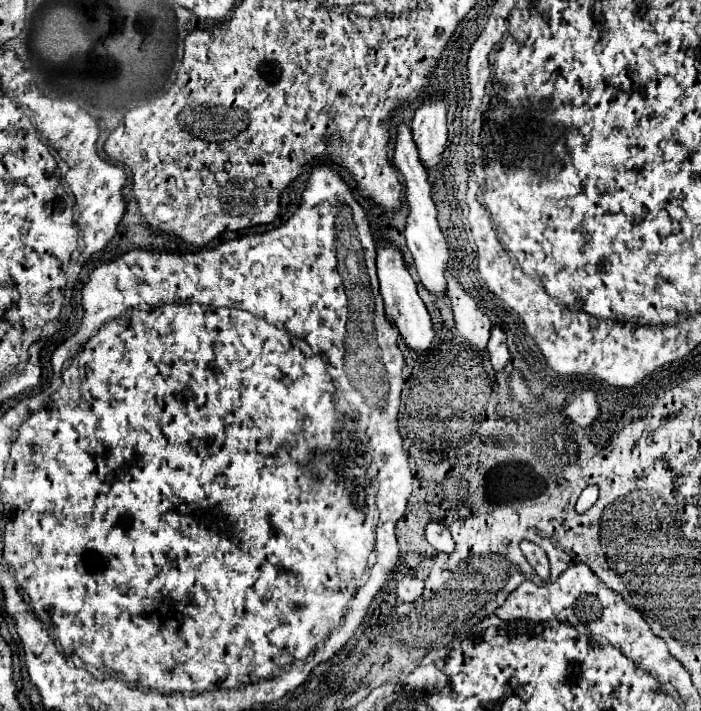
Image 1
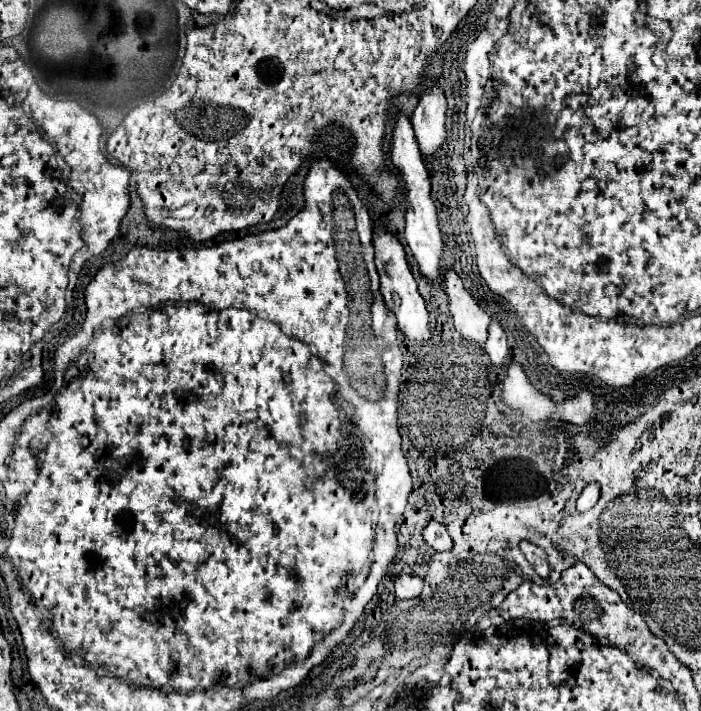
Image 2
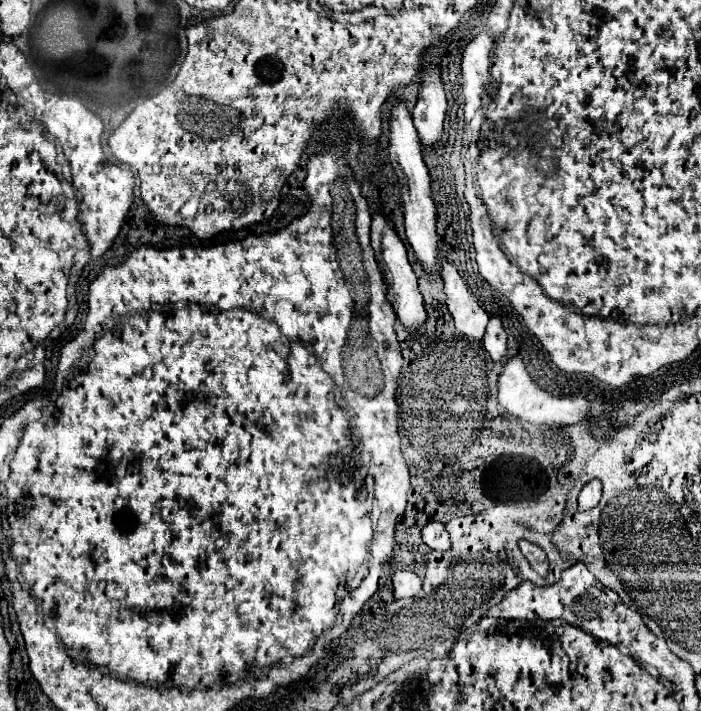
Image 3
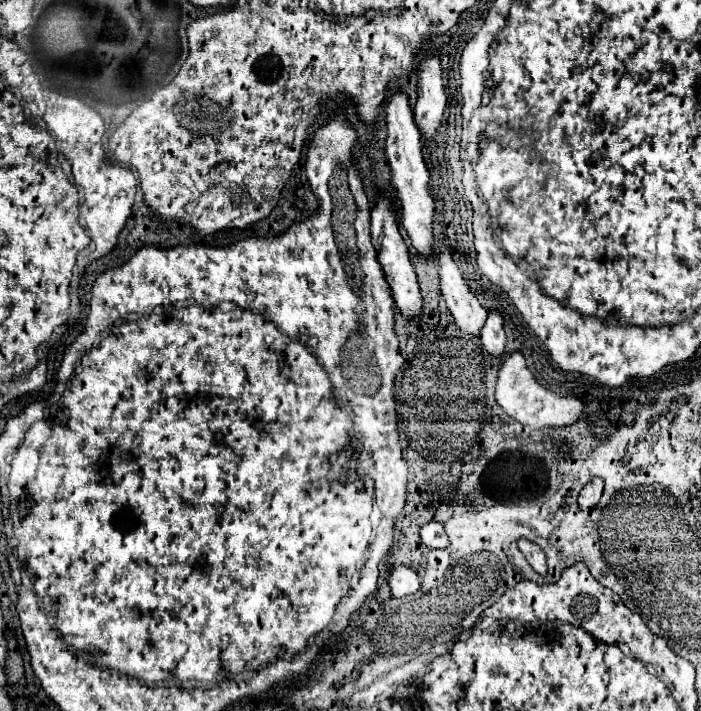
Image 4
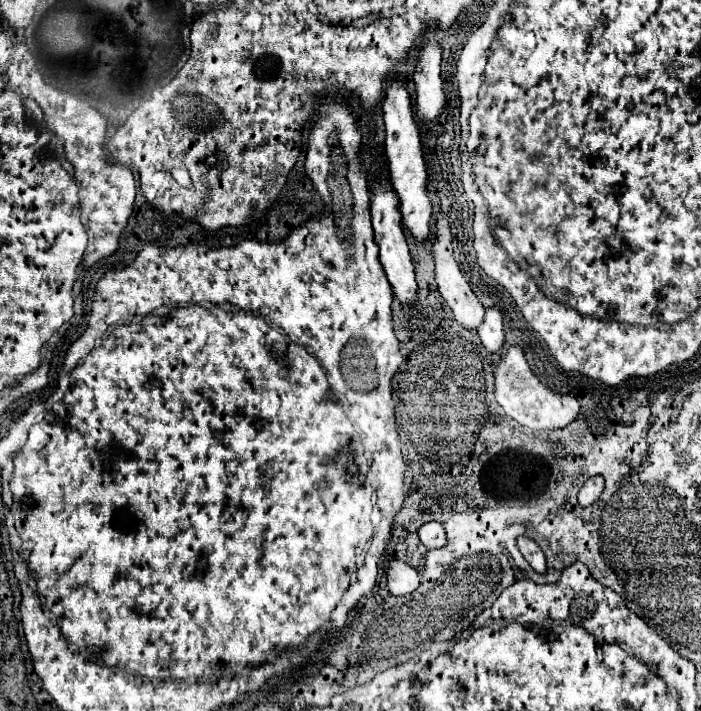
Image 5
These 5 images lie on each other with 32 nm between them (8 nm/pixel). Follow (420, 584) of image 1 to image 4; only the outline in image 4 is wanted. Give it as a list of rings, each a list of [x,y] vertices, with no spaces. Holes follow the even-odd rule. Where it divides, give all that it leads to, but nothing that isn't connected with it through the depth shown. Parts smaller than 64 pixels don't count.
[[[396,564],[388,578],[388,584],[390,584],[393,597],[403,598],[420,589],[420,576],[412,568],[408,568],[404,564]]]

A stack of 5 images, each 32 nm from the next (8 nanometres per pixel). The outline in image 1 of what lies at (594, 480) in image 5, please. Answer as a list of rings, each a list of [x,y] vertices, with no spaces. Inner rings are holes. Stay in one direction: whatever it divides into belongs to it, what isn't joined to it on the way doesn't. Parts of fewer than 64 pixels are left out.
[[[594,484],[586,486],[586,488],[582,490],[578,502],[576,502],[576,512],[578,512],[578,514],[586,512],[588,508],[592,508],[592,506],[596,504],[596,500],[598,500],[598,486],[594,486]]]

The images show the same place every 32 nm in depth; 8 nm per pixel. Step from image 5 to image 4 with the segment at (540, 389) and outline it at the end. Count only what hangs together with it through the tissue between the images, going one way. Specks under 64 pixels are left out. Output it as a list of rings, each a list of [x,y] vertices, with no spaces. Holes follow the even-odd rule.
[[[520,350],[506,354],[498,368],[496,400],[508,416],[512,416],[520,424],[526,424],[532,428],[562,428],[562,426],[574,424],[584,410],[582,400],[578,400],[576,396],[558,396],[556,392],[550,392],[544,386],[540,386],[538,380],[528,370],[526,360]]]

